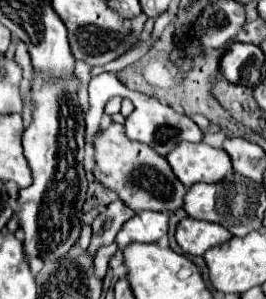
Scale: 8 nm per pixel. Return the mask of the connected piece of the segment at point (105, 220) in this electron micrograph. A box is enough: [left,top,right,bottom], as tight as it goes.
[89,199,135,252]

